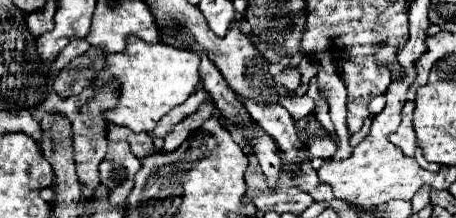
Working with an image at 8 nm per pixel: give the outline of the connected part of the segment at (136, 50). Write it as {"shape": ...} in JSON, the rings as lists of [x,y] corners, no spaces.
{"shape":[[[135,35],[127,37],[127,47],[123,53],[105,55],[107,65],[93,75],[91,87],[101,89],[111,81],[117,81],[119,101],[113,109],[105,111],[105,119],[115,125],[129,127],[135,133],[153,131],[163,115],[173,107],[181,105],[199,83],[199,55],[193,51],[175,49],[163,43],[145,43]]]}

